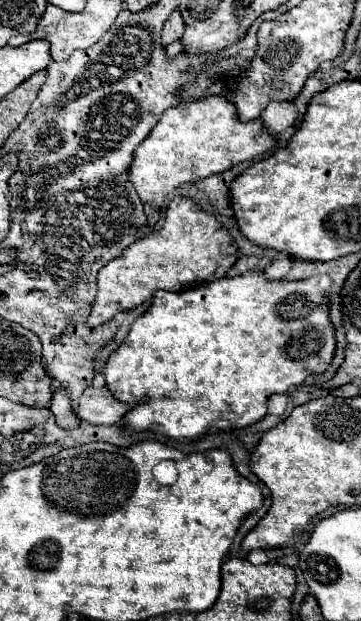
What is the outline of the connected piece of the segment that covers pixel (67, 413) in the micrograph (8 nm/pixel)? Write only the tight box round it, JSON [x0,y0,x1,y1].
[51,391,79,429]

